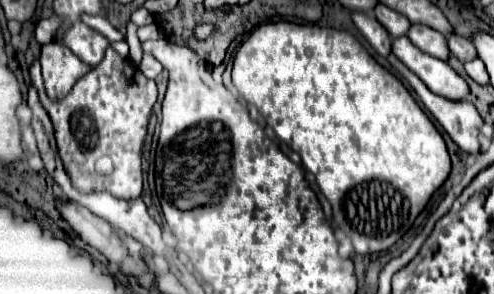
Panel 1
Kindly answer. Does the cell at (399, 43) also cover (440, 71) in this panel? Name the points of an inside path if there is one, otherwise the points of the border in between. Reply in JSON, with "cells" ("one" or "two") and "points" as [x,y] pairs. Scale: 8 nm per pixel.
{"cells":"one","points":[[415,64],[434,64]]}

